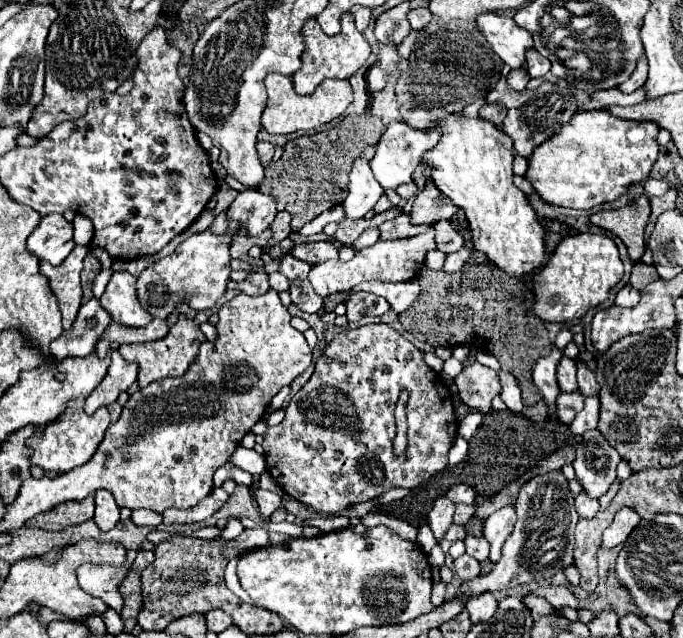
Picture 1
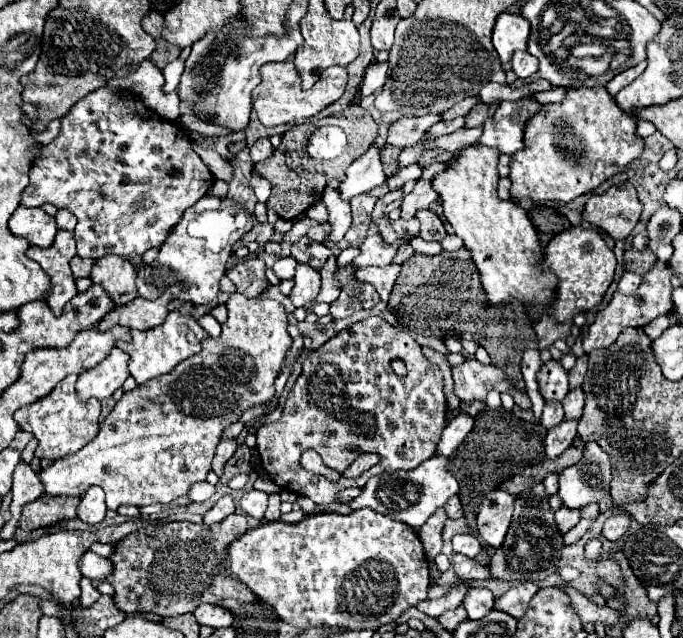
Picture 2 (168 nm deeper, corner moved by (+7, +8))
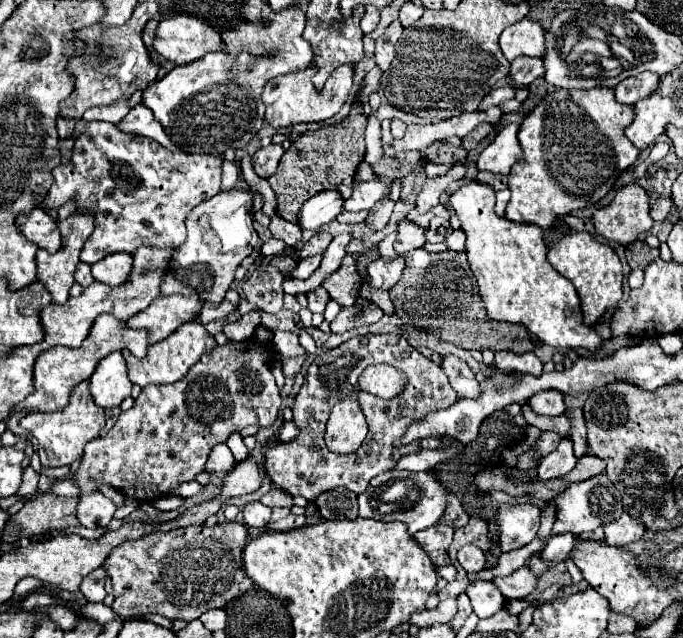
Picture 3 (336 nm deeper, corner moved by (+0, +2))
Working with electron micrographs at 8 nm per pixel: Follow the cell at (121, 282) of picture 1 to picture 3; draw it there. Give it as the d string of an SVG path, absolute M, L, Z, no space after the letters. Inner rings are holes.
M127 251L111 253L105 259L91 265L91 271L93 271L95 281L117 287L119 283L127 281L127 275L131 271L131 255Z

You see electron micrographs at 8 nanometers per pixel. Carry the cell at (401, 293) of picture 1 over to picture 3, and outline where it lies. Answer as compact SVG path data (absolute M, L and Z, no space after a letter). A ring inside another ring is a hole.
M397 255L393 259L377 257L367 267L367 273L371 277L371 285L379 287L379 289L391 289L401 279L403 267L405 267L403 255Z

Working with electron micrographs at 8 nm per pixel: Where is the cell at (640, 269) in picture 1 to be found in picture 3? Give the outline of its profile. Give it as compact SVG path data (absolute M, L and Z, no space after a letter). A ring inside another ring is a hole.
M643 239L633 241L631 245L625 247L625 255L627 255L627 263L631 269L645 269L647 263L651 263L651 259L659 257L657 249L651 249Z

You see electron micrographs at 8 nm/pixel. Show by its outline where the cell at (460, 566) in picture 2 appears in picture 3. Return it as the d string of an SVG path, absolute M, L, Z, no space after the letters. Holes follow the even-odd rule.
M527 565L519 567L507 577L497 577L493 581L497 583L499 591L505 597L513 597L513 599L527 599L537 587L537 575Z

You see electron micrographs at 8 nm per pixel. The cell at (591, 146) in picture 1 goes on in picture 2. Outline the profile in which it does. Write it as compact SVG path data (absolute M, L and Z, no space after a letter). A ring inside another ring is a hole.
M600 85L588 89L570 89L562 103L550 103L544 107L546 113L540 113L528 121L524 129L524 149L512 155L510 179L512 179L512 199L532 199L532 201L572 201L588 191L594 191L608 177L622 173L628 163L638 159L644 151L644 139L636 135L636 119L622 111L614 97Z

